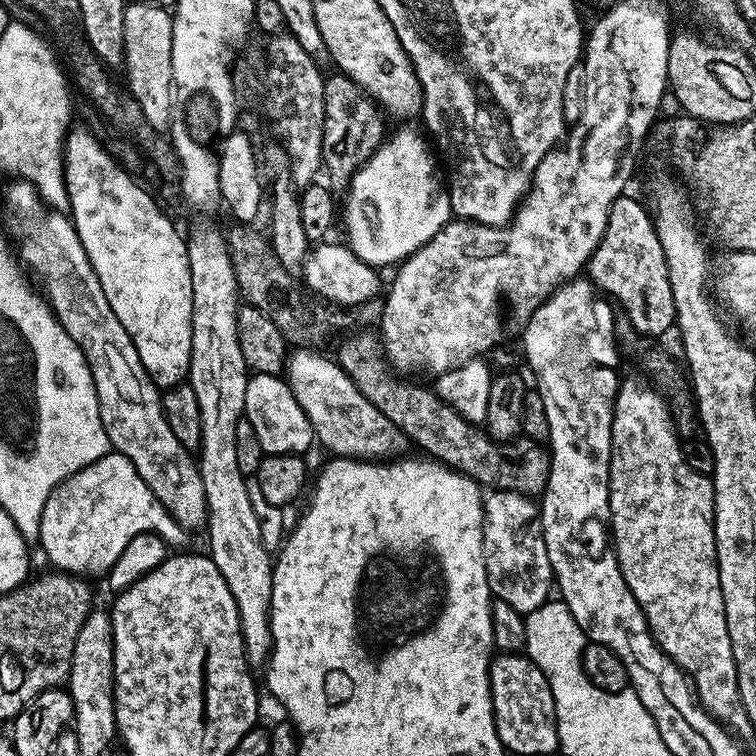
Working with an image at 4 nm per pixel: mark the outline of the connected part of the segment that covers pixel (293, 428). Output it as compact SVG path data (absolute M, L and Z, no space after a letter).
M255 373L246 386L246 402L244 403L244 419L254 426L258 433L258 442L266 456L274 454L304 454L314 444L310 418L306 418L306 410L298 406L298 398L290 390L287 379L270 374Z

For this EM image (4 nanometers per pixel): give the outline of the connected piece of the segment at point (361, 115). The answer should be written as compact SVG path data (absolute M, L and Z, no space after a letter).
M343 74L329 75L324 81L324 129L322 168L333 185L347 185L357 170L378 151L386 139L385 113L368 93Z

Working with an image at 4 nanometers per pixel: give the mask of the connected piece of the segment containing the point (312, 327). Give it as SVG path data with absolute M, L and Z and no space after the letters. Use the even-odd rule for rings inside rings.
M244 222L233 223L232 229L227 229L226 239L228 241L228 252L232 256L232 265L234 266L234 274L236 275L236 287L238 289L239 295L243 297L245 301L249 304L253 304L255 308L259 308L261 312L267 312L271 321L274 322L274 326L278 327L278 330L283 334L285 341L292 345L293 347L306 348L309 350L322 350L325 349L326 342L328 338L336 332L350 332L357 328L368 328L377 325L383 314L385 308L385 297L381 295L374 297L374 299L368 299L364 303L351 304L351 305L339 305L339 304L329 304L323 305L322 314L314 314L312 312L303 314L303 312L296 308L292 304L286 302L276 302L276 289L282 290L285 288L286 284L289 283L289 276L282 268L282 264L278 262L278 258L274 254L272 245L270 243L269 237L264 236L259 232L258 229L252 228L256 226L249 226ZM298 324L298 330L294 332L292 326Z

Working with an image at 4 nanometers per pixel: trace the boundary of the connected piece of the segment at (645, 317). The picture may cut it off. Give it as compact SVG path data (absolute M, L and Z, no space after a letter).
M631 194L618 197L610 206L608 225L602 234L599 246L592 254L592 259L586 265L586 272L593 285L603 295L605 292L606 295L613 296L611 299L625 308L630 322L641 335L660 338L663 337L663 332L673 331L676 323L676 307L674 306L674 294L670 290L666 258L662 254L662 242L658 242L656 225L652 223L649 209L645 205L643 208Z

